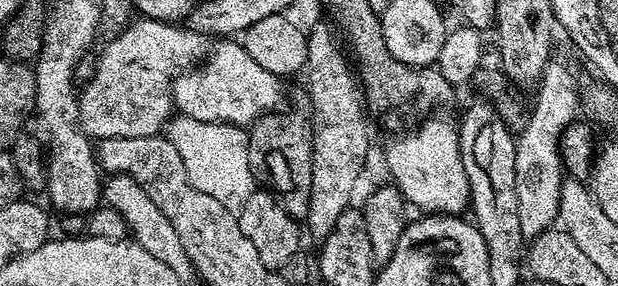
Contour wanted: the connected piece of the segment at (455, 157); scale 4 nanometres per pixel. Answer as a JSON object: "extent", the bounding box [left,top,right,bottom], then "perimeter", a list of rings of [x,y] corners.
{"extent":[384,120,471,216],"perimeter":[[[425,120],[414,132],[406,136],[397,136],[390,144],[384,145],[387,166],[392,183],[401,191],[402,196],[410,205],[413,204],[425,214],[444,214],[446,216],[461,216],[470,207],[470,185],[471,178],[465,169],[467,160],[461,157],[462,141],[456,127],[452,128],[445,120]]]}

